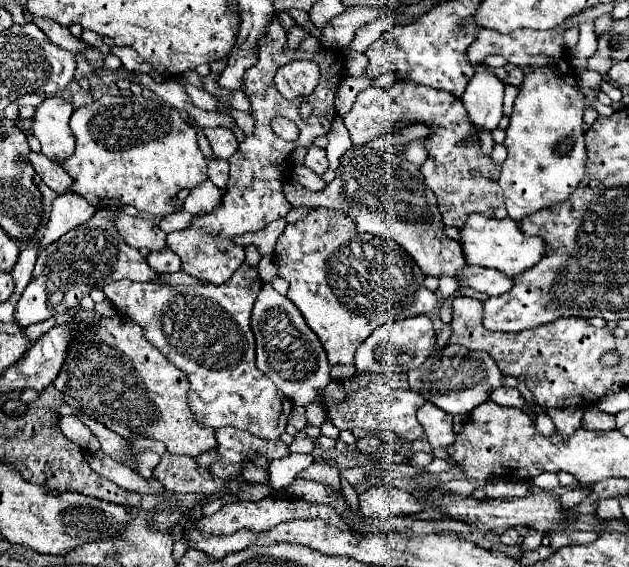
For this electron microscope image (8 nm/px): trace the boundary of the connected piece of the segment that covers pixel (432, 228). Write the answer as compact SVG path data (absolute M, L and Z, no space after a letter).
M355 145L341 157L339 167L335 169L335 179L323 191L311 193L303 185L289 179L285 181L283 193L293 207L307 205L335 209L351 215L357 231L397 241L415 259L425 275L449 275L457 279L463 267L467 267L459 241L445 235L445 223L441 219L433 191L423 183L419 167L409 163L403 155Z

